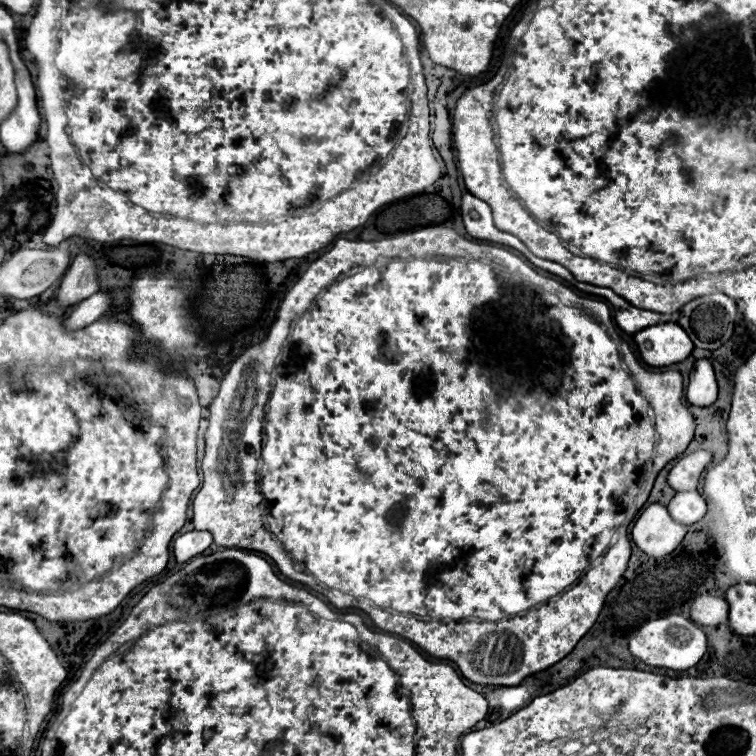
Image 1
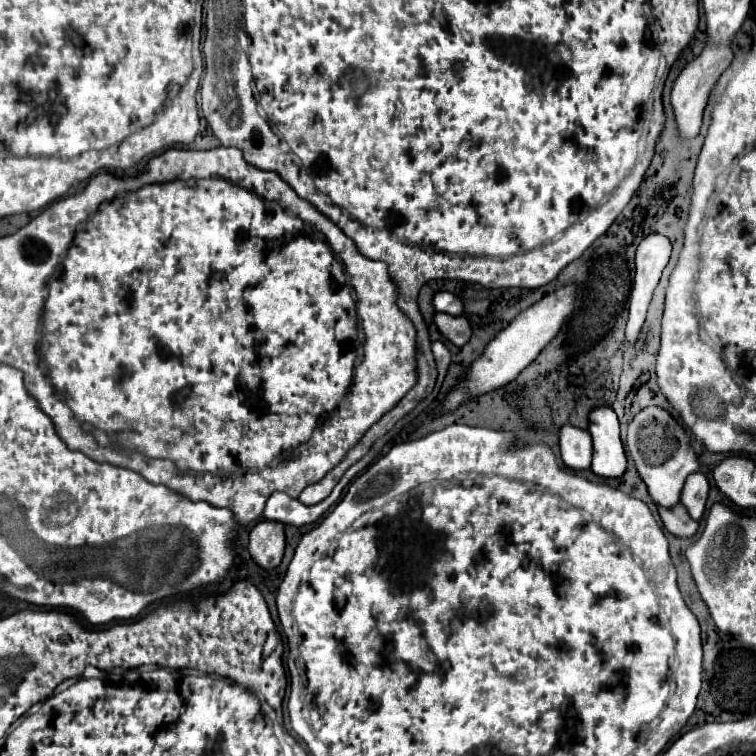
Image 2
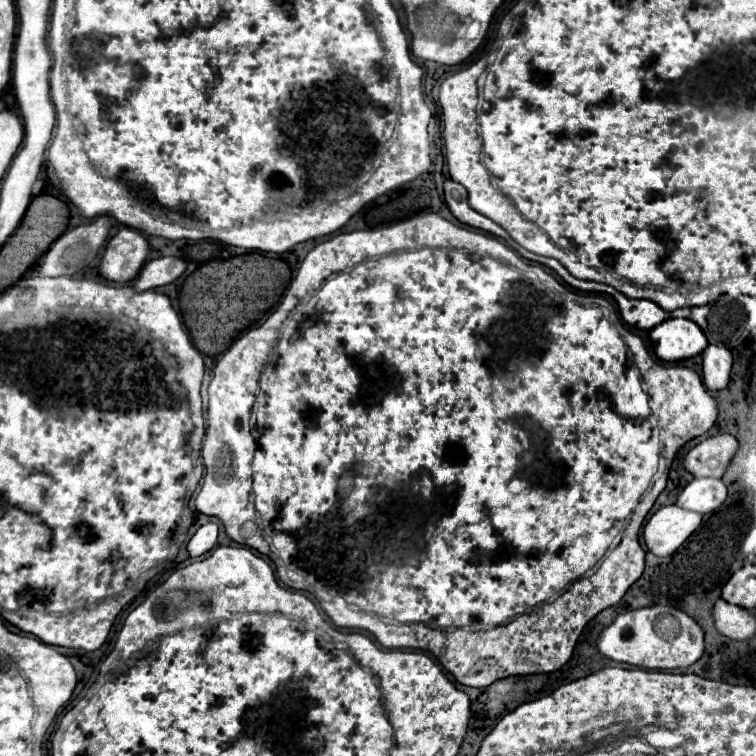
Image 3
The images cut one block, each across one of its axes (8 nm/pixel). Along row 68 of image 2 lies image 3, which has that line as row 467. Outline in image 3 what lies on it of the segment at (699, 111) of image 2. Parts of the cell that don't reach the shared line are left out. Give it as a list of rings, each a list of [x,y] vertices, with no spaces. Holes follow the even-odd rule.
[[[716,434],[694,446],[684,456],[682,466],[694,478],[722,478],[736,450],[738,440],[732,434]]]

